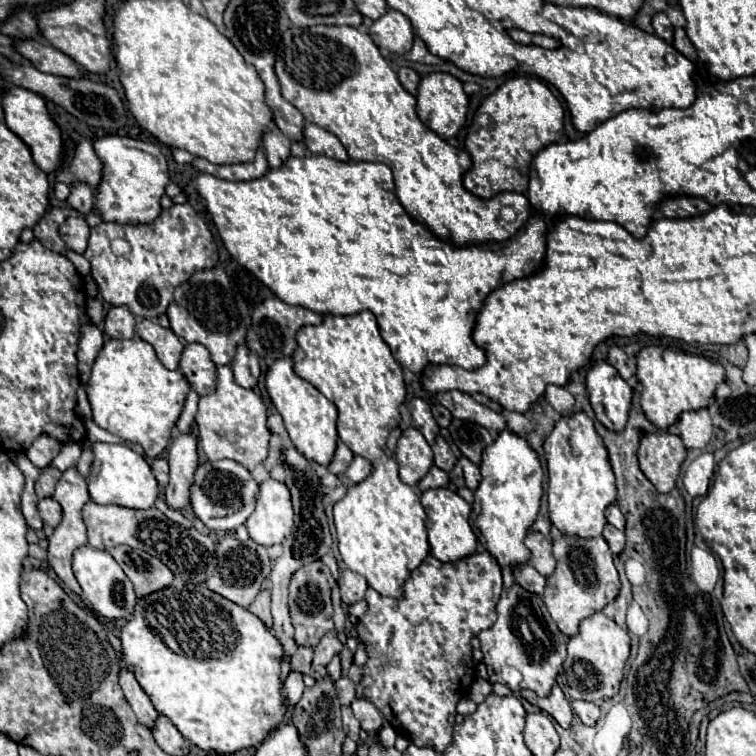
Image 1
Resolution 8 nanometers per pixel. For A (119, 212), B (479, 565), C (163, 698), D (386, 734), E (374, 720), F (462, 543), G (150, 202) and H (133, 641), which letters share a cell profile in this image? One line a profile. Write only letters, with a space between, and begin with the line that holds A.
A G
B
C H
D
E
F

